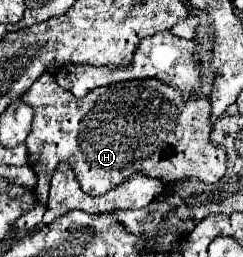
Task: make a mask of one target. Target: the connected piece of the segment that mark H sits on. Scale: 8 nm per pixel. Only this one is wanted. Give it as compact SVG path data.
M45 72L23 94L23 102L31 104L35 110L33 126L25 144L29 150L27 164L33 168L39 180L35 188L35 196L43 204L47 202L51 176L63 160L73 168L75 178L81 184L81 190L91 196L99 196L111 190L113 186L121 184L135 172L141 172L151 178L159 178L163 182L185 180L185 178L217 182L225 174L225 166L227 166L225 150L209 142L209 132L213 124L209 120L211 104L207 96L201 96L201 94L191 96L185 102L179 88L171 88L169 84L163 84L161 80L147 78L147 80L131 80L131 82L101 86L101 88L95 88L85 98L75 98L71 92L67 92L55 82L53 74Z

